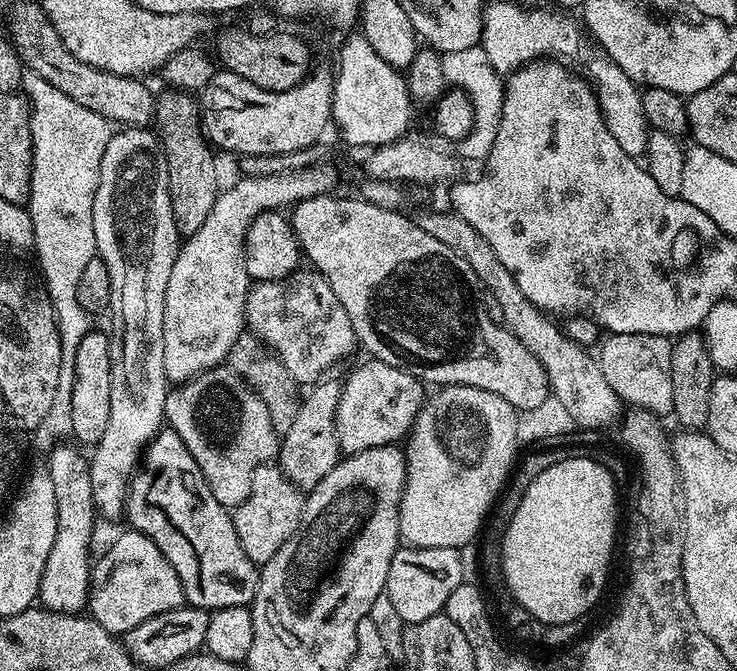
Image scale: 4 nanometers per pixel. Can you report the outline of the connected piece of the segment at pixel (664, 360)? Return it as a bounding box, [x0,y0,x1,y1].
[598,332,673,416]

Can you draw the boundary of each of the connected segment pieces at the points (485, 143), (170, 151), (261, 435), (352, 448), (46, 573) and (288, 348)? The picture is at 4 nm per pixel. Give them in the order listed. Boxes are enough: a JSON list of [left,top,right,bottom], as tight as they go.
[[443,45,504,161],[154,90,222,238],[164,366,278,510],[336,358,426,454],[39,442,98,614],[244,270,358,386]]

